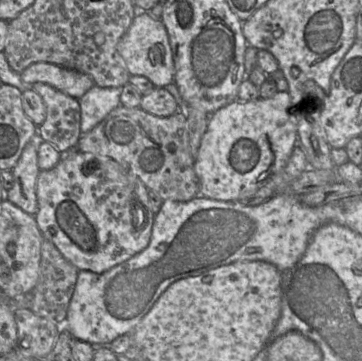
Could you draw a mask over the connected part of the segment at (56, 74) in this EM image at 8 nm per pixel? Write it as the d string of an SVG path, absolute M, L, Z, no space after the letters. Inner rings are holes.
M48 62L32 63L20 73L20 78L25 85L45 83L76 99L82 97L95 84L85 73Z

